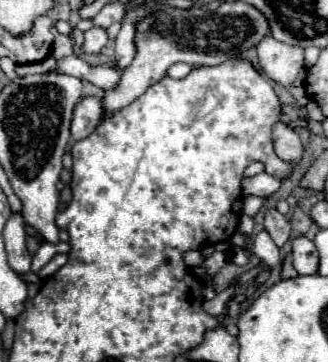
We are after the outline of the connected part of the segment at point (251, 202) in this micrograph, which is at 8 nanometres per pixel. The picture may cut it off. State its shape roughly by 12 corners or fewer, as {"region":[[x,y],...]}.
{"region":[[257,196],[244,197],[242,212],[254,217],[267,204]]}

